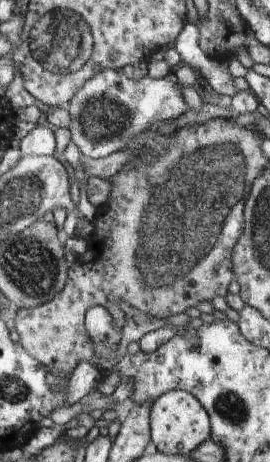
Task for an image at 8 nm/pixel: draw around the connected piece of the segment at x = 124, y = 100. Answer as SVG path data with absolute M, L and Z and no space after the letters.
M104 70L85 83L65 107L70 113L72 141L82 154L92 158L122 151L140 132L154 124L176 119L191 109L184 92L171 76L158 79L146 76L135 80L124 75L124 71Z

